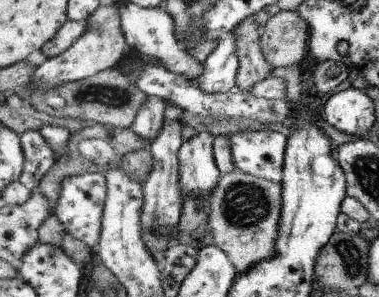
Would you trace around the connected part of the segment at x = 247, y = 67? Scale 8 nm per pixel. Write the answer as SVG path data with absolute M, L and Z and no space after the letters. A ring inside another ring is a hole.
M253 17L245 19L232 34L237 43L236 55L239 61L236 89L249 92L255 83L271 75L273 67L263 56L258 24Z

